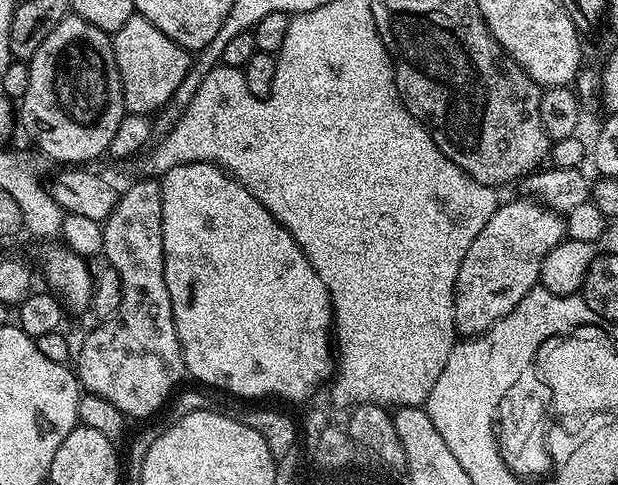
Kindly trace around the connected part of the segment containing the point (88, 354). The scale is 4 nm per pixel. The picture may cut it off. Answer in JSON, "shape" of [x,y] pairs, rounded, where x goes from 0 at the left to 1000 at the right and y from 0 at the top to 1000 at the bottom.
{"shape":[[[212,375],[199,398],[191,402],[183,437],[163,466],[163,524],[170,534],[172,546],[189,553],[189,569],[196,569],[196,627],[183,654],[162,662],[155,680],[147,680],[141,689],[141,699],[125,713],[125,734],[128,726],[128,755],[125,753],[125,777],[128,794],[139,810],[150,816],[163,816],[163,825],[176,825],[188,841],[196,841],[196,849],[207,864],[238,862],[243,854],[251,854],[257,843],[272,835],[273,823],[285,810],[288,792],[294,779],[299,779],[299,757],[296,753],[296,728],[293,709],[286,693],[286,676],[280,660],[280,627],[273,619],[273,594],[267,586],[267,503],[264,501],[264,456],[261,454],[261,396],[259,377],[251,375]]]}

